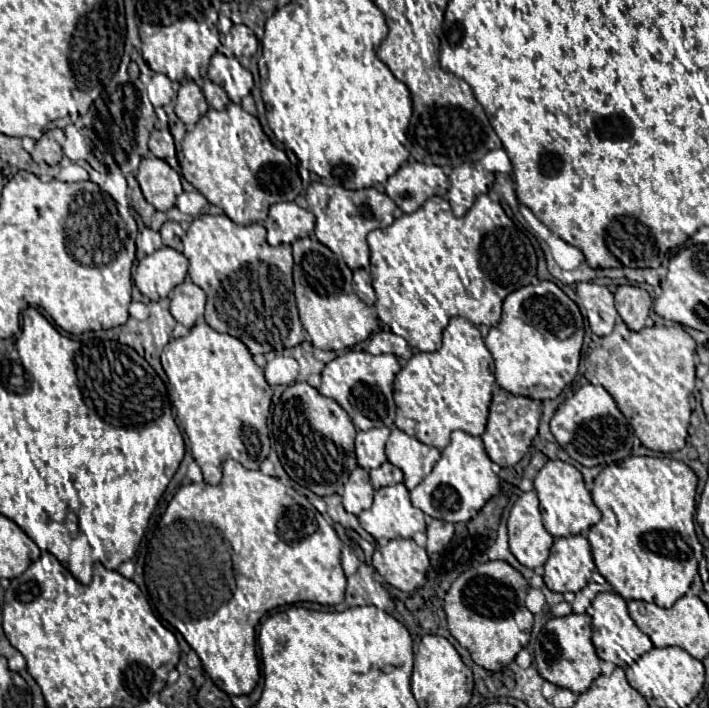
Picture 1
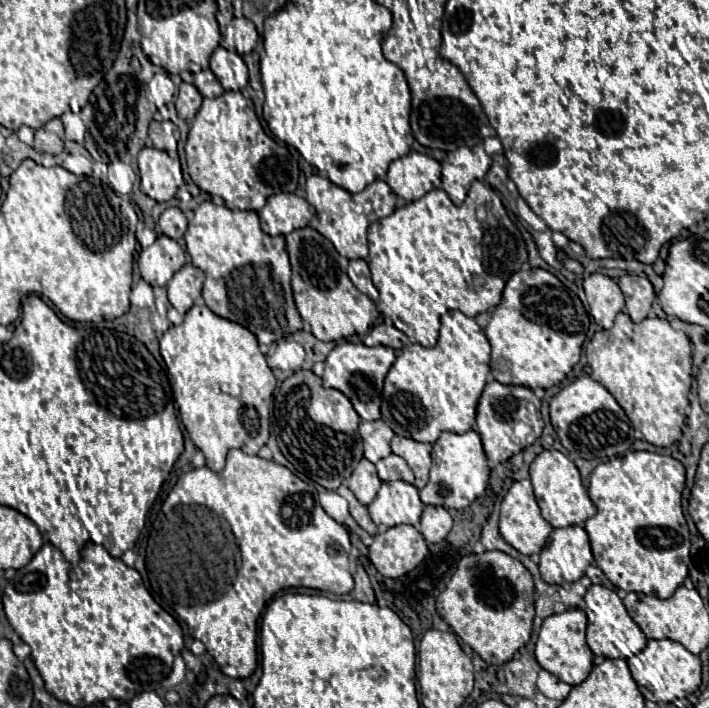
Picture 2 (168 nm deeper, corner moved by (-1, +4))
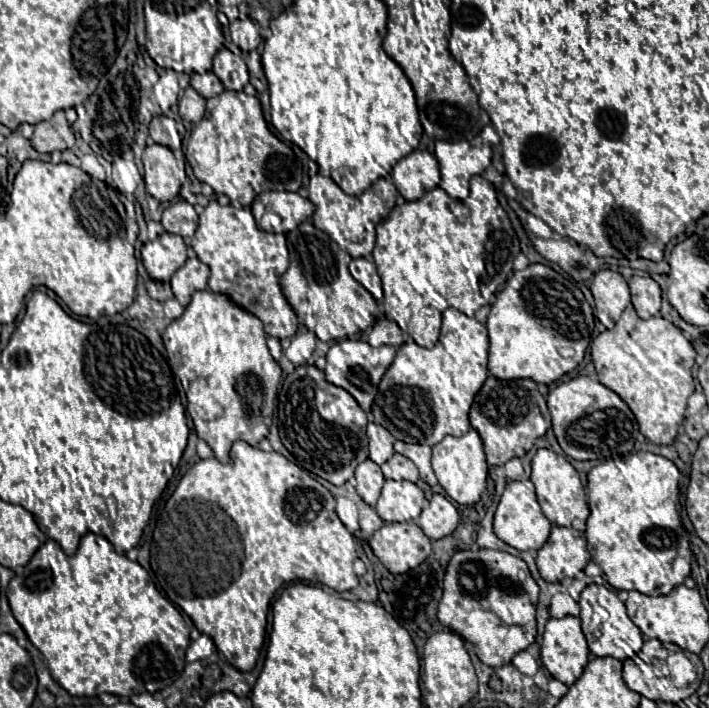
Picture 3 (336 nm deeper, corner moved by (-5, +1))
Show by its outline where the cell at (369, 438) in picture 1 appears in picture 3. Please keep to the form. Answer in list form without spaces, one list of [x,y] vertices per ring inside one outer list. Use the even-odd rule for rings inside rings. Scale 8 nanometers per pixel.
[[[368,422],[368,438],[370,438],[370,460],[374,460],[376,464],[384,464],[386,460],[390,460],[390,456],[394,454],[394,436],[374,424],[374,422]]]

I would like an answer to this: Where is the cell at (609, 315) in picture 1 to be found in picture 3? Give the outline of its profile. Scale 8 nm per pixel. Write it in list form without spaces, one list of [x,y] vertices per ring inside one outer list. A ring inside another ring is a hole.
[[[600,270],[592,280],[590,292],[596,304],[596,318],[606,328],[614,328],[616,320],[630,304],[630,288],[626,278],[614,270]]]

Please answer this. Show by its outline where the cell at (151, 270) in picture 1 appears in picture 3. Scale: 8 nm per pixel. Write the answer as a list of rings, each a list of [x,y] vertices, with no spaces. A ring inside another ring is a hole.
[[[164,232],[142,246],[142,262],[152,280],[168,282],[170,276],[186,262],[186,244],[182,236]]]

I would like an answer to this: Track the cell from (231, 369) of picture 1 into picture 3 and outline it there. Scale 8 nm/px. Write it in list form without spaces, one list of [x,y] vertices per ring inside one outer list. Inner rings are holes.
[[[198,290],[184,314],[168,324],[162,340],[168,363],[188,396],[194,428],[214,450],[216,458],[228,462],[230,446],[236,440],[258,446],[268,436],[272,424],[272,416],[266,416],[264,408],[276,406],[276,390],[282,376],[278,362],[266,346],[262,322],[238,308],[230,296]]]

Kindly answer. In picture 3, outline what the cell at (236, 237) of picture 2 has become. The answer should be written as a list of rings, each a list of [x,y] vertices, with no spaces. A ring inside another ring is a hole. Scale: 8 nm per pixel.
[[[216,200],[200,214],[198,230],[192,238],[192,248],[198,258],[210,266],[208,288],[212,292],[224,292],[248,312],[256,314],[268,336],[290,338],[298,330],[298,320],[286,302],[280,288],[280,274],[286,272],[289,261],[287,239],[284,234],[260,230],[250,210],[220,206]]]

